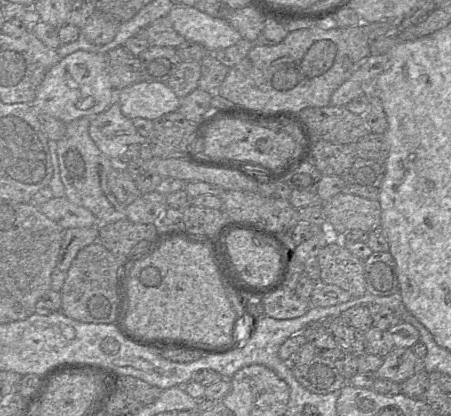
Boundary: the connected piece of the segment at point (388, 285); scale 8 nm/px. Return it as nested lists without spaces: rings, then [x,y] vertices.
[[[390,251],[372,252],[363,263],[366,292],[377,296],[398,292],[397,265]]]

